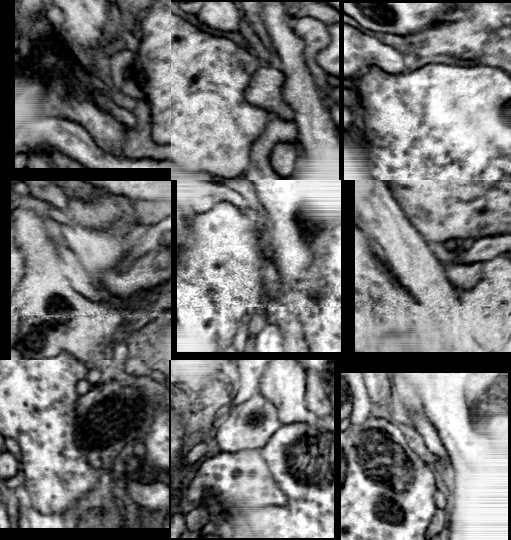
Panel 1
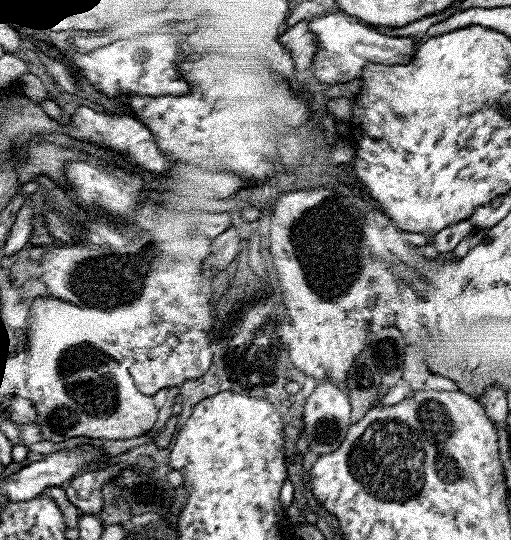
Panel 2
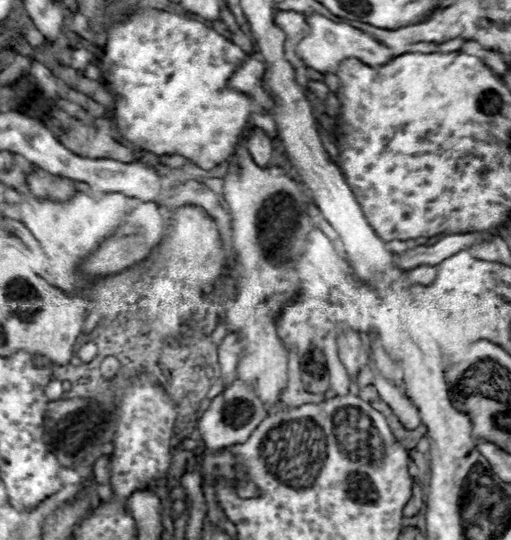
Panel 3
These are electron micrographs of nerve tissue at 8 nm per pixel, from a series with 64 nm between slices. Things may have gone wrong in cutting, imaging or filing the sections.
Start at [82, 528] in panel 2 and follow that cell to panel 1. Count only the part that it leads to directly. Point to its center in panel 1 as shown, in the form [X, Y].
[7, 465]

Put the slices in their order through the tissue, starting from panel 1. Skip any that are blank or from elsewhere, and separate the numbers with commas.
1, 3, 2

